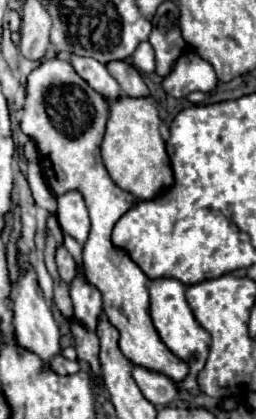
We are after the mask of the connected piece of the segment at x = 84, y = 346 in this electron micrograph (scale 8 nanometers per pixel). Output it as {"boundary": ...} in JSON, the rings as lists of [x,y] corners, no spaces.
{"boundary":[[[68,320],[71,326],[71,332],[75,341],[77,358],[88,361],[91,372],[96,377],[95,382],[101,382],[99,378],[99,339],[95,332],[87,331],[84,327]]]}

